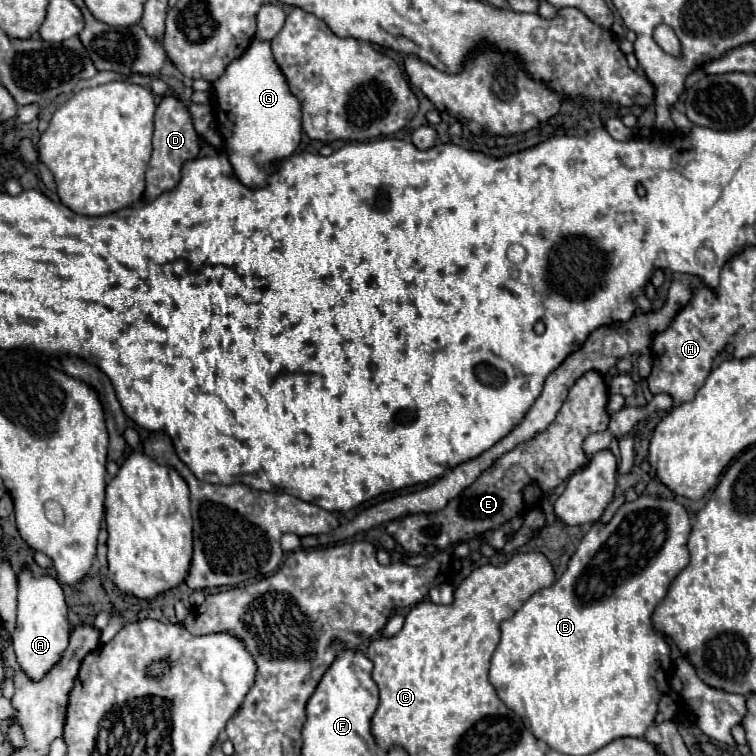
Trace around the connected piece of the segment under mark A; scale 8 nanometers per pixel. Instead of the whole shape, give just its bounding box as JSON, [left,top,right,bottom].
[11,572,69,680]

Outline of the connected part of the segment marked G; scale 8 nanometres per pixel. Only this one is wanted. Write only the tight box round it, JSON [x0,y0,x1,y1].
[213,40,301,188]

